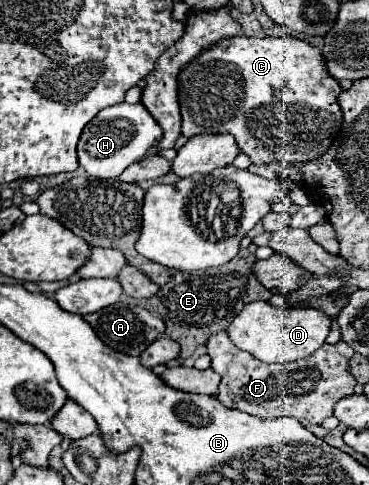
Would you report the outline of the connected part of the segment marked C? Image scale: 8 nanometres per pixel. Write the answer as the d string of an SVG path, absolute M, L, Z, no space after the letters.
M233 36L227 40L219 40L215 46L205 48L203 52L199 52L191 62L187 62L187 66L181 68L179 72L179 108L181 108L181 134L191 138L197 134L215 134L215 132L229 132L235 136L239 148L243 154L247 154L251 158L253 164L269 164L269 162L279 162L279 164L299 164L299 162L307 162L313 158L319 158L319 154L323 154L327 150L327 146L333 142L335 134L341 128L343 122L343 114L339 112L339 104L337 104L337 96L341 92L341 86L337 80L333 80L327 70L323 70L323 56L319 54L319 50L299 38L293 36L279 36L279 38L271 38L271 36L263 36L263 38L247 38L247 36Z

